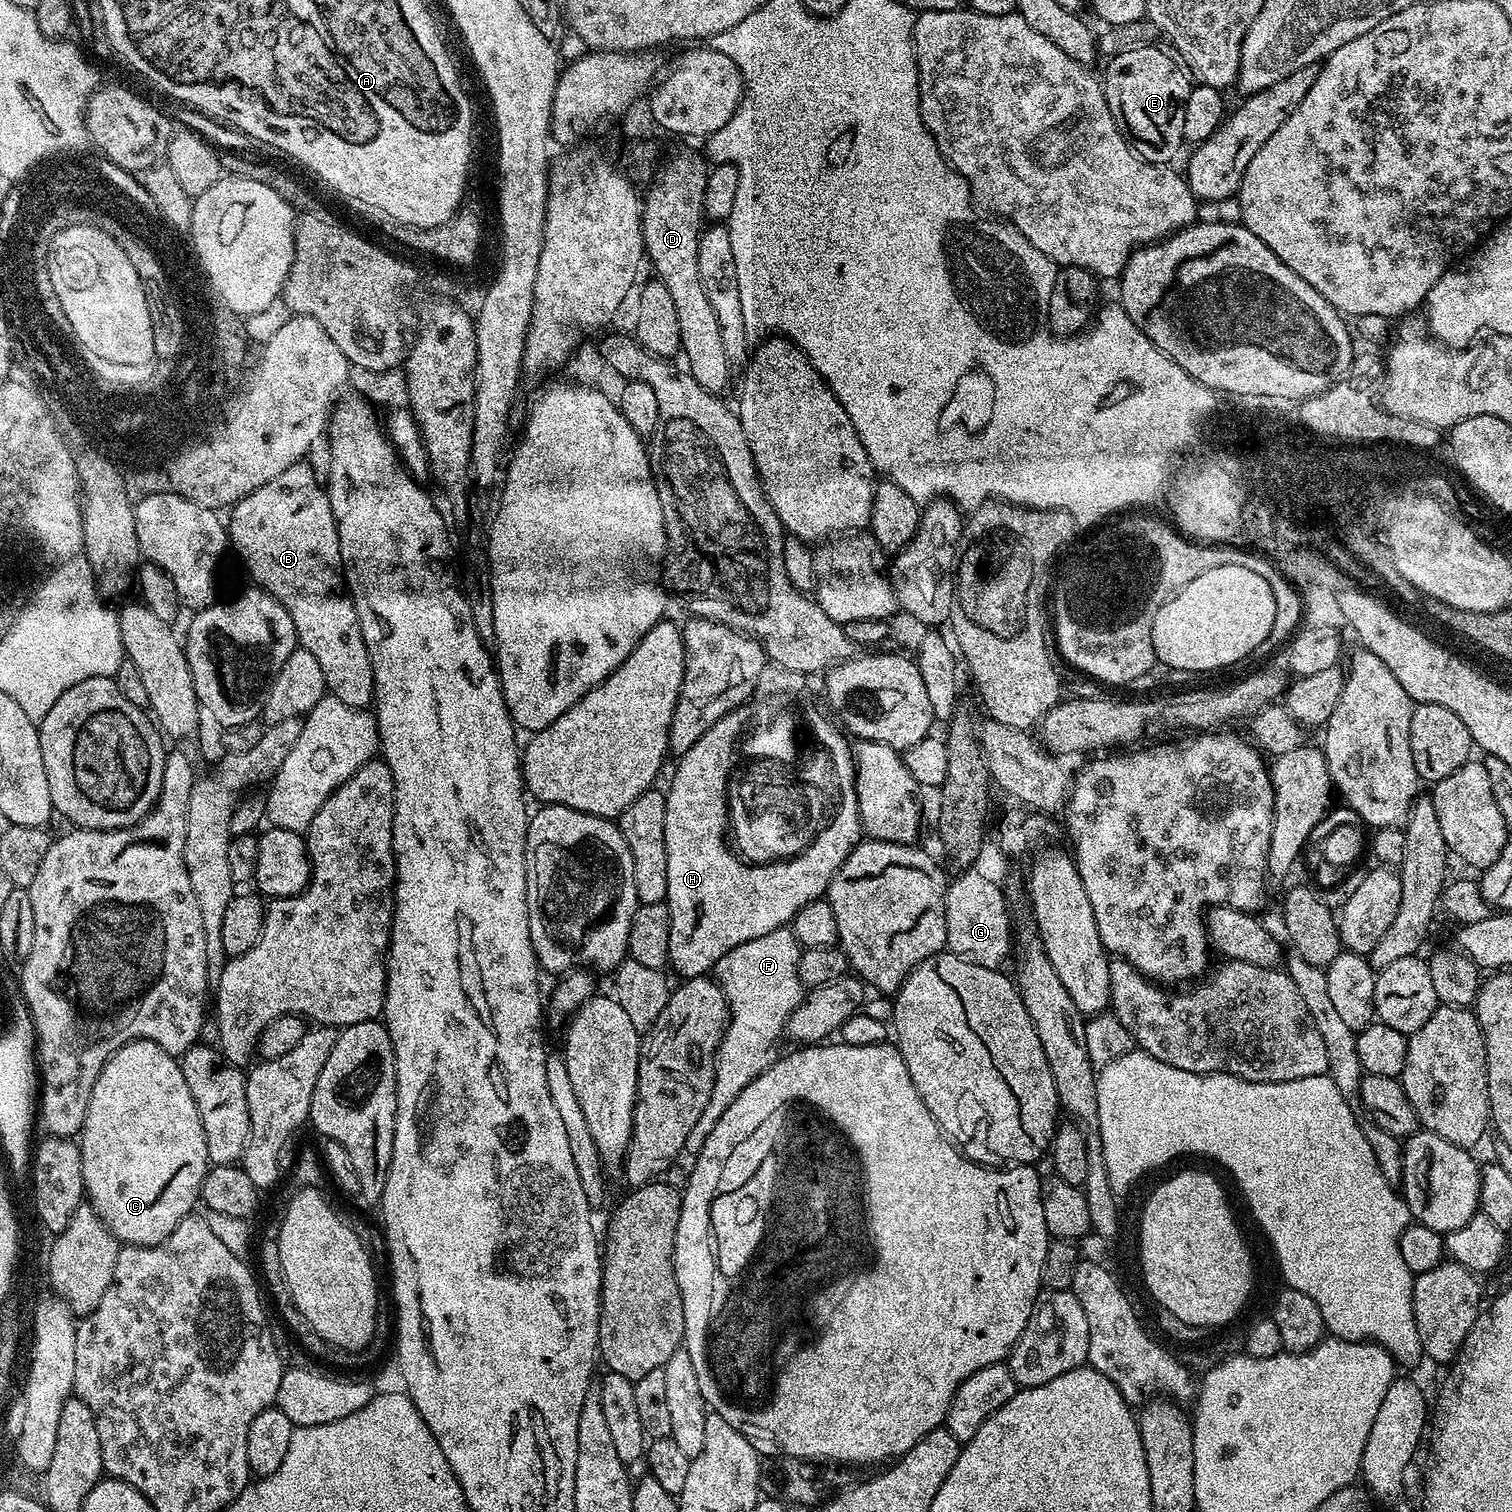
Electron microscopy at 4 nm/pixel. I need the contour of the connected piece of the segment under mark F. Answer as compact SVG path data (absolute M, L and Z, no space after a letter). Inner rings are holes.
M791 927L774 928L765 936L753 936L737 948L731 948L721 960L714 965L714 976L721 988L724 989L724 997L728 999L730 1019L724 1030L724 1039L720 1041L720 1047L716 1049L716 1081L710 1102L706 1110L698 1118L694 1130L690 1130L687 1151L696 1154L703 1145L704 1139L714 1124L722 1118L722 1114L734 1102L739 1092L743 1092L746 1085L755 1080L769 1064L774 1056L768 1051L776 1044L780 1032L785 1031L788 1023L788 1015L798 1007L802 999L802 985L800 983L800 953L801 945L796 943L796 935Z

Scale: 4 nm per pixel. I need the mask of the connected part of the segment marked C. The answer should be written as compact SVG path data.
M129 1040L104 1063L104 1069L98 1074L98 1078L94 1082L94 1090L90 1094L90 1106L84 1119L84 1127L78 1136L78 1143L82 1174L84 1175L84 1192L86 1196L92 1199L92 1208L97 1212L95 1215L103 1227L110 1229L117 1241L128 1246L147 1246L159 1244L160 1241L165 1240L176 1229L177 1222L193 1211L192 1203L195 1200L197 1203L200 1188L204 1185L204 1176L210 1167L202 1118L196 1100L191 1096L190 1086L186 1084L186 1079L183 1078L181 1061L166 1050L162 1050L162 1046L158 1046L152 1040Z

